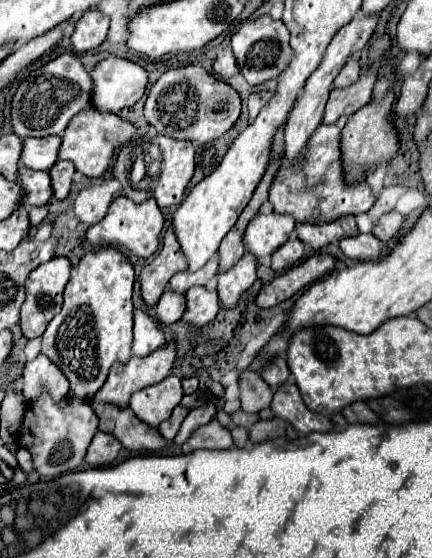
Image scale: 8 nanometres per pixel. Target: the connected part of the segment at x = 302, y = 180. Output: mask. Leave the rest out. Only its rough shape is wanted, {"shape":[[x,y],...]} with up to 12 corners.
{"shape":[[319,125],[303,163],[280,168],[269,201],[295,223],[329,223],[373,207],[345,185],[339,137]]}

